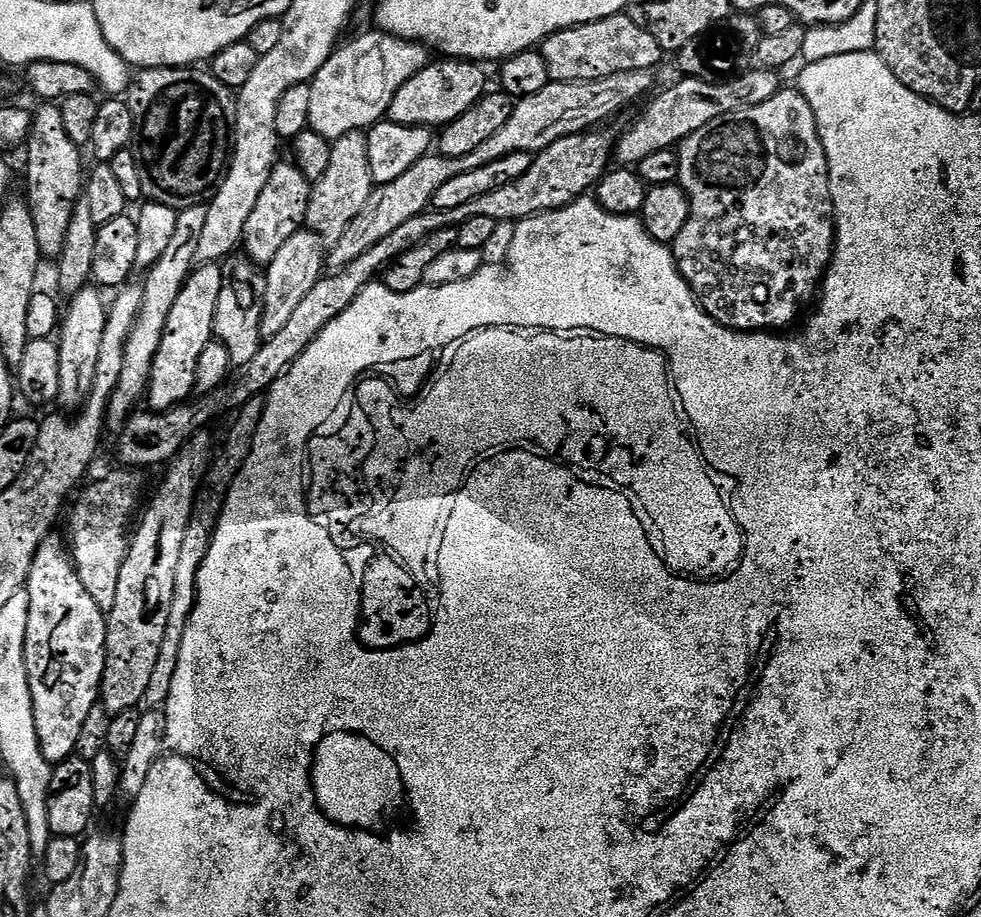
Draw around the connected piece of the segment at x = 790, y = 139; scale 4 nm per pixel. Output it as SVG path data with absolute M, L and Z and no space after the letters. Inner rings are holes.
M785 87L774 98L770 98L770 102L762 102L762 106L750 106L737 112L722 114L722 118L714 118L714 122L706 122L702 130L694 130L690 138L686 138L678 145L678 151L680 153L678 183L686 198L690 198L690 218L682 234L678 234L678 238L670 247L682 278L690 286L698 303L704 307L704 313L722 326L732 328L736 332L784 330L787 324L795 322L796 315L803 310L804 304L811 305L817 299L818 289L824 283L824 275L828 273L828 263L832 261L832 252L836 249L836 215L830 194L828 159L820 141L814 110L810 110L810 102L806 102L806 98L800 95L795 87Z

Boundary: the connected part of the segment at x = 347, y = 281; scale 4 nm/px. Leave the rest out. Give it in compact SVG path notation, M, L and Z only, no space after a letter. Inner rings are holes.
M589 130L558 138L558 142L535 153L530 170L526 170L522 178L498 190L490 190L490 194L482 194L482 198L474 198L474 202L454 206L454 210L420 212L407 222L402 222L402 226L398 226L394 234L386 234L386 238L382 238L378 246L366 250L366 254L350 262L350 266L321 276L314 290L310 290L310 294L306 294L306 298L302 298L301 304L294 309L294 314L287 320L284 329L267 337L260 345L258 354L254 354L254 359L245 368L239 369L221 388L197 395L191 402L179 404L177 408L167 408L164 412L137 411L119 433L119 463L125 469L139 470L149 470L154 464L167 465L183 450L192 436L212 424L210 422L215 416L220 416L223 412L235 413L248 400L255 396L264 396L268 389L274 386L274 382L308 349L316 336L322 334L322 330L326 330L326 326L330 326L330 322L334 322L334 318L338 318L338 314L342 314L342 310L346 310L350 302L358 298L358 294L362 294L367 284L373 283L375 276L372 275L375 272L377 275L391 260L398 258L398 254L414 250L414 246L430 238L430 234L443 228L456 228L466 222L466 218L494 218L498 222L527 220L529 216L537 216L539 212L553 212L555 208L565 208L567 204L591 193L605 172L609 171L614 160L614 136L600 131L604 130Z

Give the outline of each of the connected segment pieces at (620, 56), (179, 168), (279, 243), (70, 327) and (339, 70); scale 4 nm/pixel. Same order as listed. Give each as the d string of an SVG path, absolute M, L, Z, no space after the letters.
M627 14L607 16L589 24L577 24L574 28L564 28L560 32L555 32L553 36L547 36L539 45L538 50L542 54L542 58L546 58L550 78L557 84L601 80L610 78L610 74L622 74L630 70L655 69L660 56L662 57L662 50L658 46L658 42L654 42L654 37L646 34L646 30L642 30L642 26L634 23Z
M185 66L183 68L145 68L135 73L132 85L128 88L126 99L130 106L130 114L134 114L134 126L136 127L136 139L134 141L134 151L136 160L140 164L142 174L142 186L144 195L153 204L165 204L174 209L189 208L195 204L208 204L216 194L216 189L230 163L230 145L234 140L234 125L236 123L236 96L233 89L222 86L218 78L212 76L211 71L204 70L196 66Z
M278 162L273 166L270 178L266 178L266 187L254 205L254 211L246 222L244 239L242 241L243 255L248 256L253 262L267 266L274 262L278 250L282 250L289 238L294 238L296 232L301 231L308 222L308 207L313 181L306 178L300 165L295 162Z
M87 286L73 297L63 315L58 329L58 343L60 345L60 362L58 364L58 398L56 404L64 410L79 410L84 407L94 390L94 380L98 378L98 358L102 358L102 338L106 334L106 318L109 305L106 303L105 293L99 287Z
M371 31L349 44L341 43L310 82L308 126L311 131L322 134L322 138L334 141L379 124L387 117L390 102L394 102L394 94L398 94L402 82L414 78L414 74L430 63L430 52L425 45L392 36L389 32Z

